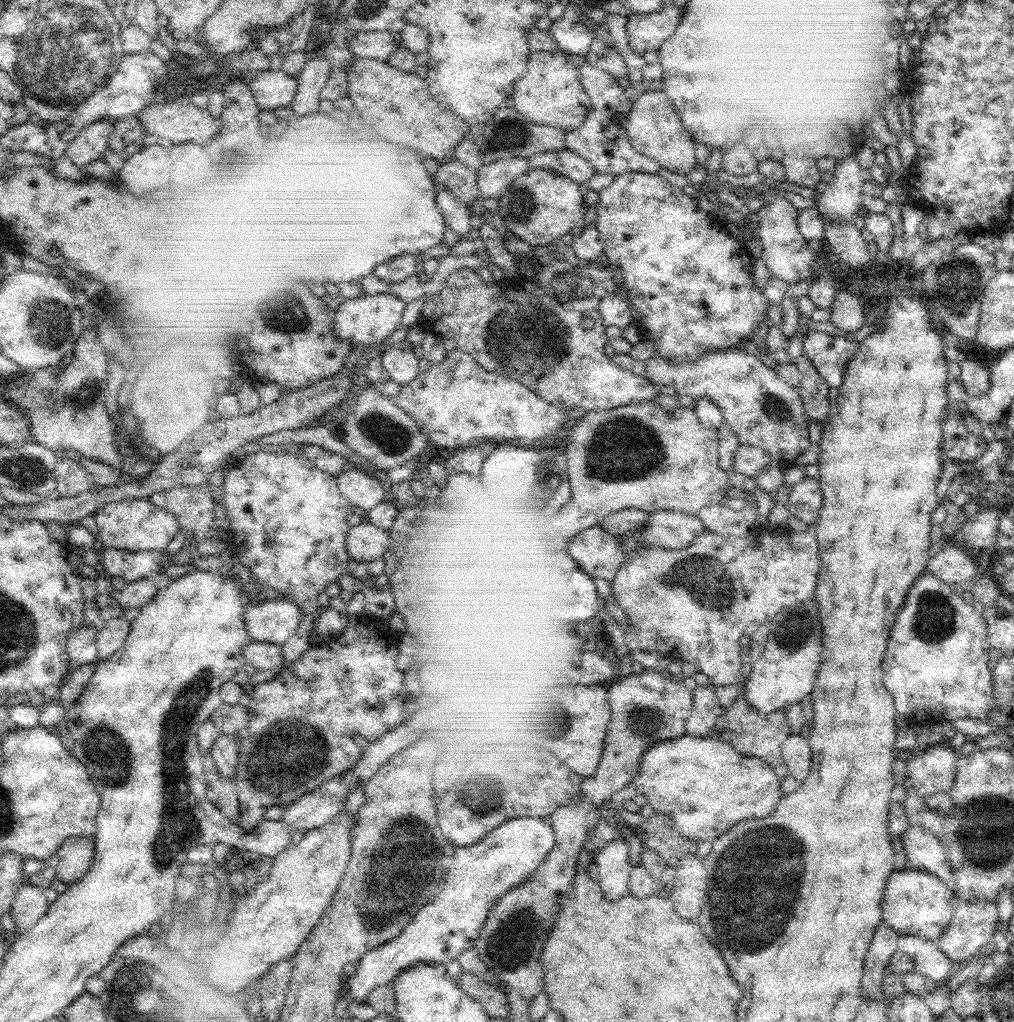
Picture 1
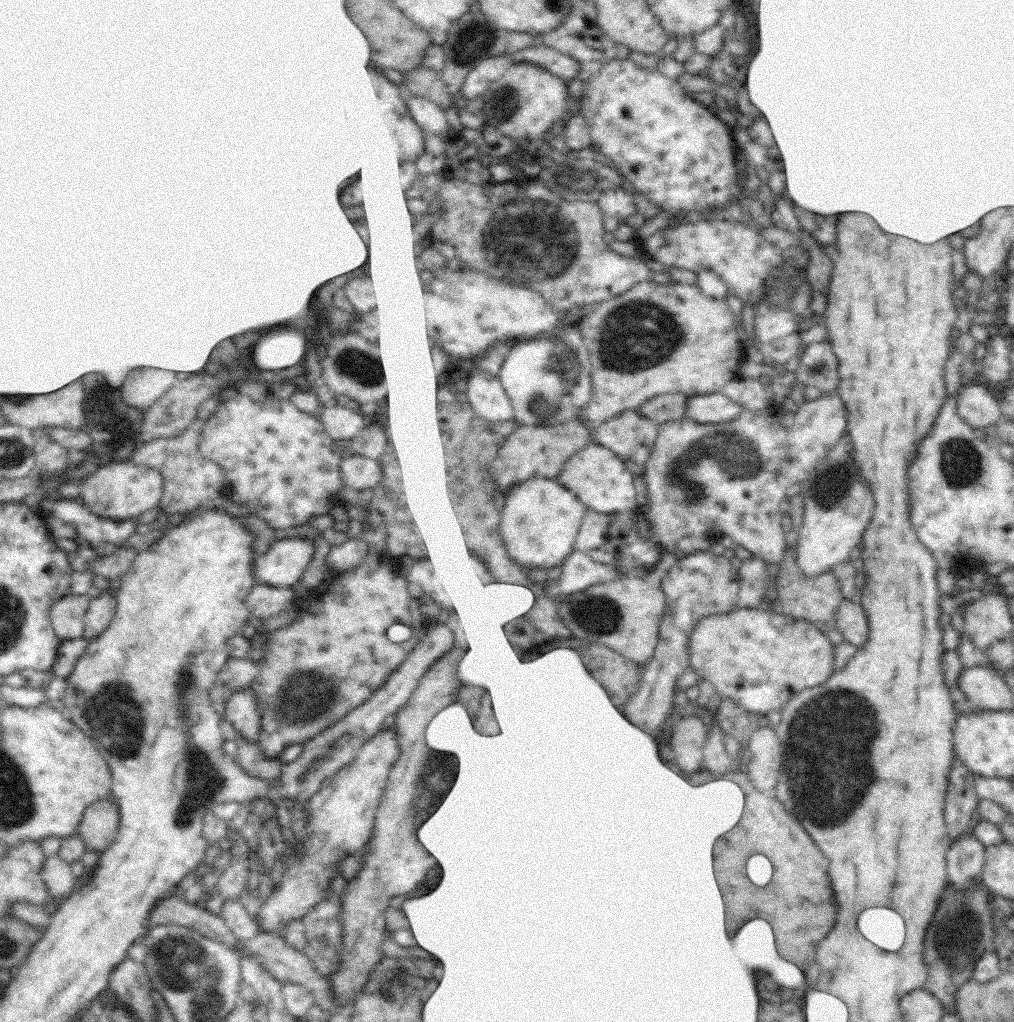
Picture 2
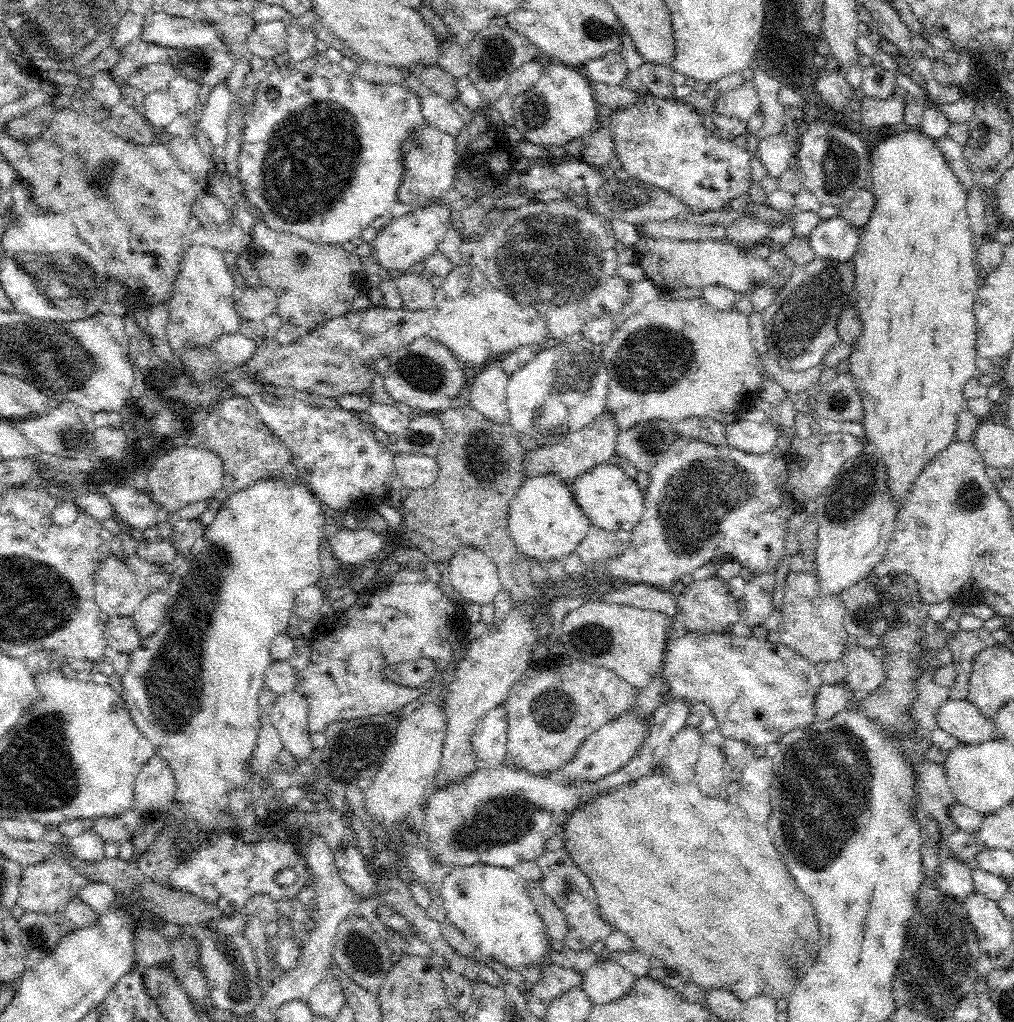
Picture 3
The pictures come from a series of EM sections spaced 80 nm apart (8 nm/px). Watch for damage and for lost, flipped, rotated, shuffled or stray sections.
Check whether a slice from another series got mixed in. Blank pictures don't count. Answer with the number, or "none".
none

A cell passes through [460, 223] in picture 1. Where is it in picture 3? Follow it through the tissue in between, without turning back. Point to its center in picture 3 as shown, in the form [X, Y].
[441, 115]

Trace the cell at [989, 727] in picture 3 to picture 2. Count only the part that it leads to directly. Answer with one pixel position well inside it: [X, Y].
[988, 692]

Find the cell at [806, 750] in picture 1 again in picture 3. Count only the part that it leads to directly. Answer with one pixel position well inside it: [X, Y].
[866, 673]

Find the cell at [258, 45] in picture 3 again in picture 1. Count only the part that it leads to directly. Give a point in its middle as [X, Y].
[274, 89]

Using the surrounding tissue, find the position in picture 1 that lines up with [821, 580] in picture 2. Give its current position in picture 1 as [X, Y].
[772, 715]

